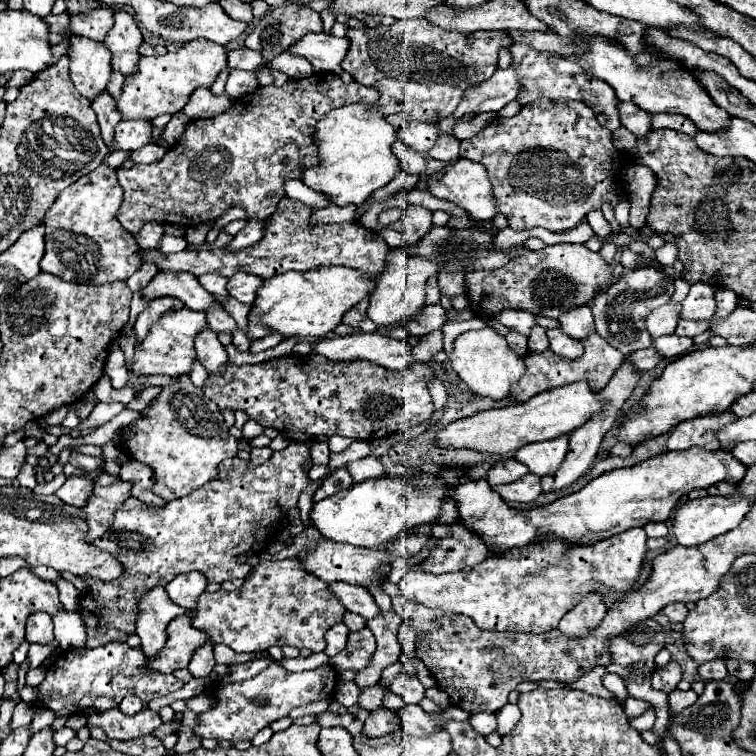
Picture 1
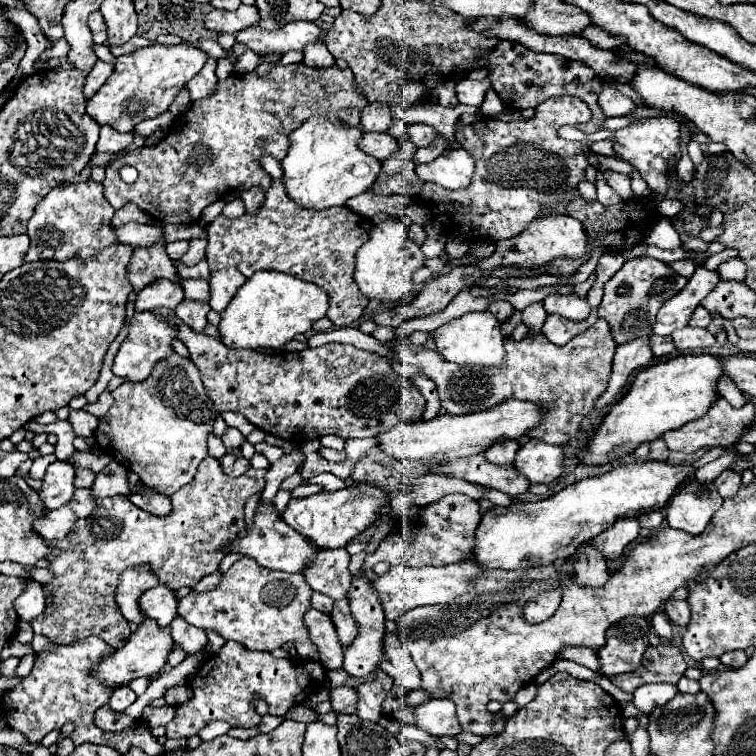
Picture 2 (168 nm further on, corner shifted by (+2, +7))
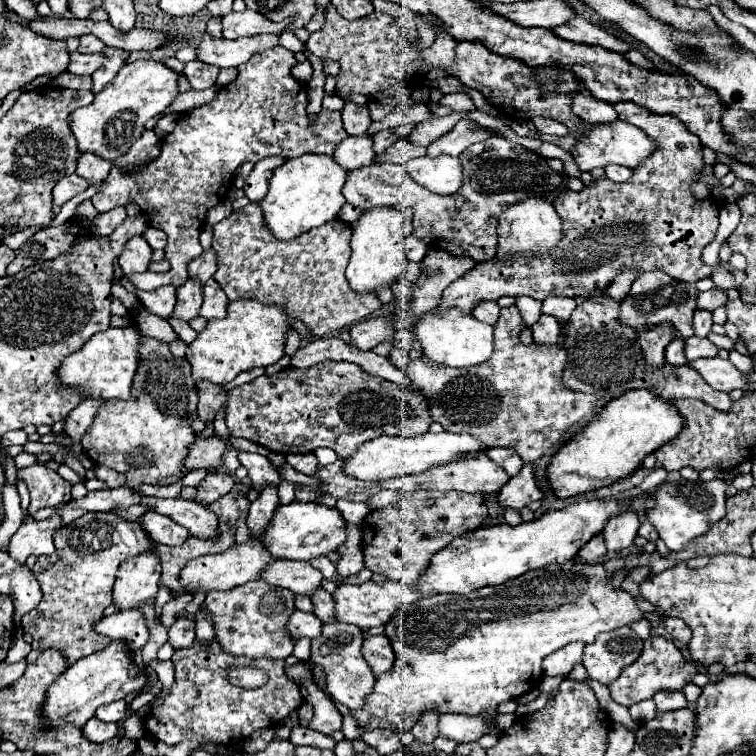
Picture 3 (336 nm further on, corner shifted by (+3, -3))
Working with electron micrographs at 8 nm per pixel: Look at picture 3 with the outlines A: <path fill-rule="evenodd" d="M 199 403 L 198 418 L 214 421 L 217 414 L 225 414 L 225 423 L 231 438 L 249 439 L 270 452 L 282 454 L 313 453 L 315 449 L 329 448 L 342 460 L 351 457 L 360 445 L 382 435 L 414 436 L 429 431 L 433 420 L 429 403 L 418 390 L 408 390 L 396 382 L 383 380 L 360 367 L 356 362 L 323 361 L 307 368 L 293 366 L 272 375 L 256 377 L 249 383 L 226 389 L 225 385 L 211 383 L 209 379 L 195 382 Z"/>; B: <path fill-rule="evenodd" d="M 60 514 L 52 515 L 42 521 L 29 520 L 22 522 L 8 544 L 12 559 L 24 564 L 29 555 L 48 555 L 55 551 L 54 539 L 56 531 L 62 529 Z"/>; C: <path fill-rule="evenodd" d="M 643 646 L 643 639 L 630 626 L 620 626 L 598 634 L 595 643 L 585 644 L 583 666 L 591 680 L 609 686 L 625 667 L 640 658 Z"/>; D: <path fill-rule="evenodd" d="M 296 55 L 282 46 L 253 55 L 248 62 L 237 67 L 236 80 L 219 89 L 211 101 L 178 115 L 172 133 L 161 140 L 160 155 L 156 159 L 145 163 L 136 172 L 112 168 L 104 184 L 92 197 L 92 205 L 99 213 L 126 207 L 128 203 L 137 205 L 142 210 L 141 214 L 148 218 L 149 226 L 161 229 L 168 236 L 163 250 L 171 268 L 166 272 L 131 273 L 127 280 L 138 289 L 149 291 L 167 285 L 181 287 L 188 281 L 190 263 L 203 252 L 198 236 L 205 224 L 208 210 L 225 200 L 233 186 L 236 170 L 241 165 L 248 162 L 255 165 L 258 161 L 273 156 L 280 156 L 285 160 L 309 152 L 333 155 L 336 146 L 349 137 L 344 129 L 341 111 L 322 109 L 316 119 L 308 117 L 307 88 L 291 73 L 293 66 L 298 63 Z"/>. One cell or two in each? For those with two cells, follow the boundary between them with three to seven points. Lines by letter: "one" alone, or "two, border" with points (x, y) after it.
A: one
B: one
C: one
D: one

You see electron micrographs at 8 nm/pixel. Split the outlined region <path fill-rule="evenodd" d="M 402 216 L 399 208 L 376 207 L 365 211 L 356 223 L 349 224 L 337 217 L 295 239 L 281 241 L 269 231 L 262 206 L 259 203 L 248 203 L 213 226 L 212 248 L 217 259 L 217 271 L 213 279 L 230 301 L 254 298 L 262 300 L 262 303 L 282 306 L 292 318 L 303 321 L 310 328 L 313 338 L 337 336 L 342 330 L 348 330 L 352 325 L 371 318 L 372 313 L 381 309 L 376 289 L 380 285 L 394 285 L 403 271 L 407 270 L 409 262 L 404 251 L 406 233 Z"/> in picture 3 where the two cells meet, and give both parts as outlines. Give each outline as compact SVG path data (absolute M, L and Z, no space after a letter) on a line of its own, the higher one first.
M248 203L239 211L232 211L229 217L216 223L213 229L212 248L217 259L217 271L213 279L222 287L230 301L254 298L262 300L262 303L282 306L292 318L303 321L310 328L313 338L337 336L342 330L348 330L352 325L371 318L372 313L382 308L376 294L355 294L349 290L345 271L352 253L352 226L339 217L308 230L295 239L281 241L269 231L262 206L259 203Z
M376 207L365 211L352 226L351 257L346 266L345 277L349 281L349 290L355 294L375 294L380 285L394 285L409 265L404 251L404 233L401 209L394 207Z

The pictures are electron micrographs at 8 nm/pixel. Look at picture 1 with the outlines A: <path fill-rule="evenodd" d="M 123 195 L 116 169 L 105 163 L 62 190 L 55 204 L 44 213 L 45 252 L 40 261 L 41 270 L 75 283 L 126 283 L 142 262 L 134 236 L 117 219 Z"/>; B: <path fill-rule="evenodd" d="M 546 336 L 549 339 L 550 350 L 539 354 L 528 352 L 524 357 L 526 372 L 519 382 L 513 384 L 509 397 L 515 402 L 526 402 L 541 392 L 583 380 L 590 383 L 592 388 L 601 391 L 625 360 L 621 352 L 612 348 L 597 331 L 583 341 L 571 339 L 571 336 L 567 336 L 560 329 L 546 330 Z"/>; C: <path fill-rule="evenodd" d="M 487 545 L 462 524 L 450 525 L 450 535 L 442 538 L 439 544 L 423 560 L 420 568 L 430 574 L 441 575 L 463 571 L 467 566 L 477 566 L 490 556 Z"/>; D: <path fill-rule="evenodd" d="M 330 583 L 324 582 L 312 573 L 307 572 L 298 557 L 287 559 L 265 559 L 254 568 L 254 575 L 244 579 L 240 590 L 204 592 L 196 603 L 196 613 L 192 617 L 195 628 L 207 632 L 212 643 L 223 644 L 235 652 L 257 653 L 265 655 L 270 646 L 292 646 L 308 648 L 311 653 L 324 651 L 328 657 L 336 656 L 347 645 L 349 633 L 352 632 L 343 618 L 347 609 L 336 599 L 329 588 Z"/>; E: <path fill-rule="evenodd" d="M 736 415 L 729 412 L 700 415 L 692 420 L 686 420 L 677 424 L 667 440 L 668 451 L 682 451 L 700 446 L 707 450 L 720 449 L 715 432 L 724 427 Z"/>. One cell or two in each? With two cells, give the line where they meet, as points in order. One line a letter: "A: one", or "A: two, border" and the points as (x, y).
A: one
B: two, border (583, 341), (582, 354), (576, 359), (563, 358), (550, 350)
C: one
D: two, border (342, 622), (335, 623), (324, 634), (324, 650)
E: one

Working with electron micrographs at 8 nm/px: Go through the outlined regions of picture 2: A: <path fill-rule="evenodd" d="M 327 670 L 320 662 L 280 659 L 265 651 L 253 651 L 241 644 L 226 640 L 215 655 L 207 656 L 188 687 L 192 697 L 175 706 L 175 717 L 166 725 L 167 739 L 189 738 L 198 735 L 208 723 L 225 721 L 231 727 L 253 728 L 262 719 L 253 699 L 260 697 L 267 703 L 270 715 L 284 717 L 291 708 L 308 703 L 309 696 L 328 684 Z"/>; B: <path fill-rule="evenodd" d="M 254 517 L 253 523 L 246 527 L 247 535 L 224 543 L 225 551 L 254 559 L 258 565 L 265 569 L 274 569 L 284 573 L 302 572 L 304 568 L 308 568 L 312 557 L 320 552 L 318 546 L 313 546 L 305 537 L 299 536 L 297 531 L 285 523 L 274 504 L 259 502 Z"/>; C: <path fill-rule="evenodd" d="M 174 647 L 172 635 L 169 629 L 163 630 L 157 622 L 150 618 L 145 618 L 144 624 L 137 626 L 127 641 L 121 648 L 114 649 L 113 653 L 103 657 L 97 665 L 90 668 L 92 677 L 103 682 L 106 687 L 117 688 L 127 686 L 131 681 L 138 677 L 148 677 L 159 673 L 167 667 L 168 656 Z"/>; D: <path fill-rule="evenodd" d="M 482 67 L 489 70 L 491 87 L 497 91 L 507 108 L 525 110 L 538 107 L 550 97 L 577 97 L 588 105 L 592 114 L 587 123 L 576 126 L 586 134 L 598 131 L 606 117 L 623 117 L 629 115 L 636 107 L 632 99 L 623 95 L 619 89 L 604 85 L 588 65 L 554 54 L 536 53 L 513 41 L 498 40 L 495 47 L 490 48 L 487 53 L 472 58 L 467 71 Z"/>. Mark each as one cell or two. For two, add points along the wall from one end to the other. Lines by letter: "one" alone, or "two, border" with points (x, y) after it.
A: one
B: one
C: one
D: two, border (604, 85), (599, 91), (597, 104), (606, 116)

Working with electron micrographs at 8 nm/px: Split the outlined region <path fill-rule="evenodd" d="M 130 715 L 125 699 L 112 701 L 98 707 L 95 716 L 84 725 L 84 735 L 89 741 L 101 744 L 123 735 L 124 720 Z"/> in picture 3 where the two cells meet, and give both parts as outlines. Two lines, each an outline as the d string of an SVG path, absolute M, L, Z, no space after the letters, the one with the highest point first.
M119 699L118 701L112 701L112 703L100 706L95 713L96 718L106 723L118 724L124 722L129 715L128 703L125 699Z
M96 716L90 718L83 727L84 735L89 741L101 744L123 735L123 724L106 723Z

